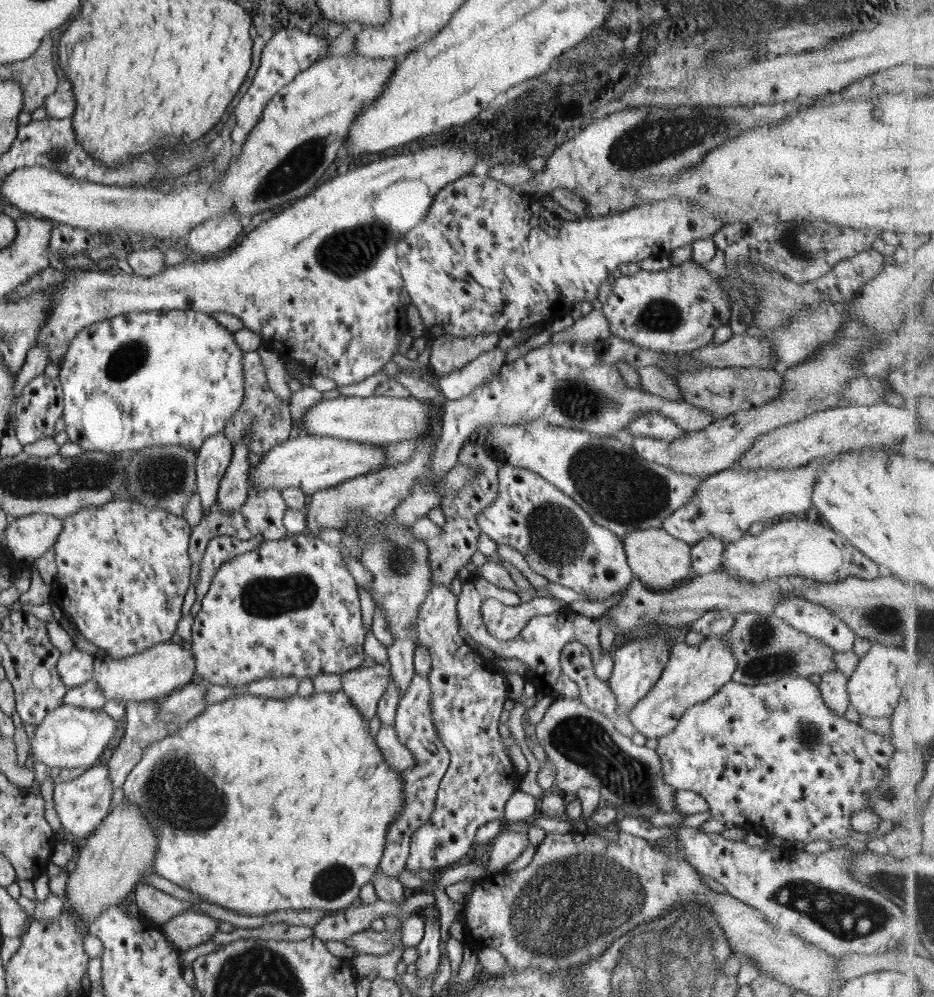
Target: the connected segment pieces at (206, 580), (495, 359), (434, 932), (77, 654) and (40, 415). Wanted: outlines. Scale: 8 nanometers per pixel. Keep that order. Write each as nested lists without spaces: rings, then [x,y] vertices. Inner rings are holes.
[[[257,534],[254,538],[246,541],[234,538],[227,538],[225,535],[215,536],[208,541],[203,559],[199,562],[200,578],[196,584],[196,602],[201,602],[206,593],[208,593],[212,578],[218,567],[238,556],[254,550],[264,538]]]
[[[496,347],[483,352],[478,358],[465,364],[466,366],[444,374],[438,382],[442,394],[450,400],[464,398],[476,387],[479,387],[479,384],[487,383],[490,379],[498,376],[500,368],[505,363],[505,358],[506,352]]]
[[[425,918],[425,933],[416,946],[419,950],[419,959],[416,961],[416,976],[426,978],[437,970],[441,952],[440,942],[440,921],[439,919]]]
[[[78,648],[68,654],[61,654],[55,667],[67,690],[83,685],[93,678],[94,659],[90,653]]]
[[[40,374],[24,386],[16,401],[16,438],[22,445],[45,436],[55,436],[58,418],[63,416],[63,388],[59,378]]]

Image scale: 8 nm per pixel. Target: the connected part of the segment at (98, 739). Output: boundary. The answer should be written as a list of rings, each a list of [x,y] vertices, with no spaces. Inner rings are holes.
[[[60,706],[50,712],[42,723],[29,728],[29,752],[34,762],[43,762],[50,768],[80,768],[96,765],[106,751],[108,742],[114,738],[118,722],[103,709],[90,710],[72,706]]]

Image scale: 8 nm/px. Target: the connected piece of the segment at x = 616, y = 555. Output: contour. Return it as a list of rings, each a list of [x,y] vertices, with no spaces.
[[[504,464],[497,477],[496,502],[477,516],[480,530],[486,536],[498,545],[506,544],[518,550],[530,570],[538,575],[594,602],[626,591],[634,574],[626,558],[623,539],[596,524],[575,500],[532,470]]]

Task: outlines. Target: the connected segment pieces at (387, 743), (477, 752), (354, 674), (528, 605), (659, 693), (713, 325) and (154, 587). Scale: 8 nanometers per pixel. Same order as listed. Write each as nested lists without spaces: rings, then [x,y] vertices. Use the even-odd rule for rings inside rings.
[[[394,725],[381,726],[375,736],[376,744],[380,747],[385,761],[398,772],[415,765],[415,756],[410,749],[400,742]]]
[[[437,586],[432,588],[426,594],[426,599],[420,607],[420,613],[418,613],[418,619],[416,619],[416,648],[418,646],[424,646],[428,648],[430,652],[430,658],[432,658],[432,668],[427,674],[429,678],[429,683],[431,684],[431,698],[428,702],[428,708],[432,710],[432,722],[437,728],[437,733],[440,735],[441,741],[444,743],[446,749],[448,749],[450,762],[449,767],[446,769],[445,775],[442,777],[442,780],[439,784],[439,789],[437,790],[437,797],[435,800],[435,807],[430,815],[430,818],[426,820],[418,830],[412,835],[410,850],[408,860],[405,862],[405,870],[410,870],[412,874],[417,875],[419,870],[430,870],[433,868],[447,868],[450,866],[455,866],[458,864],[465,855],[470,850],[471,844],[475,841],[476,831],[484,826],[486,822],[493,820],[504,821],[504,809],[508,799],[519,790],[520,783],[523,781],[524,776],[519,774],[510,756],[508,755],[508,748],[502,745],[502,737],[498,733],[498,725],[500,725],[499,719],[504,711],[504,703],[508,700],[509,696],[509,685],[505,679],[506,673],[500,667],[495,665],[494,660],[486,659],[482,655],[476,653],[470,646],[465,642],[464,638],[460,636],[459,625],[457,622],[457,598],[449,590],[449,588],[442,588],[442,586]]]
[[[389,664],[362,665],[340,675],[341,690],[350,697],[352,706],[362,714],[362,718],[369,722],[376,715],[378,702],[389,685],[391,679]]]
[[[534,597],[518,606],[507,606],[495,599],[486,599],[480,607],[482,624],[499,642],[510,642],[534,616],[551,616],[562,611],[559,602],[547,597]]]
[[[708,636],[700,646],[678,644],[672,646],[670,659],[666,663],[656,684],[646,693],[644,698],[630,712],[630,722],[637,732],[646,738],[656,738],[670,734],[678,725],[681,717],[689,714],[692,707],[708,700],[721,686],[732,681],[737,669],[737,661],[721,636]]]
[[[694,260],[682,262],[678,266],[672,265],[669,269],[660,271],[635,268],[632,274],[624,274],[614,280],[604,293],[602,312],[610,322],[611,336],[616,335],[630,341],[641,349],[686,354],[712,343],[716,329],[730,320],[729,296],[721,289],[719,280]]]
[[[111,500],[100,506],[85,506],[77,510],[76,514],[71,514],[63,519],[63,532],[59,534],[59,540],[53,546],[55,552],[55,563],[57,566],[56,579],[51,584],[54,595],[53,598],[58,600],[64,614],[69,614],[81,633],[92,644],[104,649],[109,657],[114,659],[124,659],[134,654],[146,651],[152,646],[171,641],[176,626],[183,618],[182,606],[184,604],[186,593],[191,585],[192,564],[188,554],[189,538],[191,537],[192,527],[183,516],[176,516],[167,510],[156,507],[146,506],[138,502],[125,500]]]

